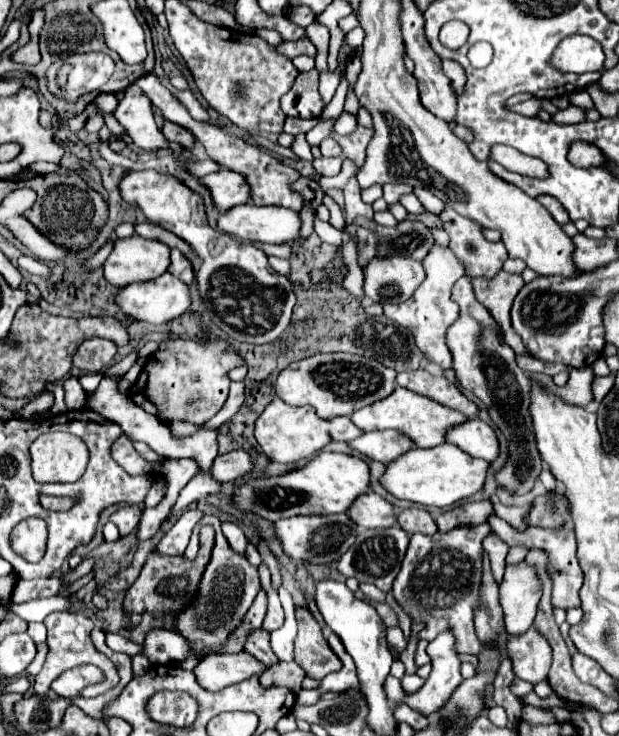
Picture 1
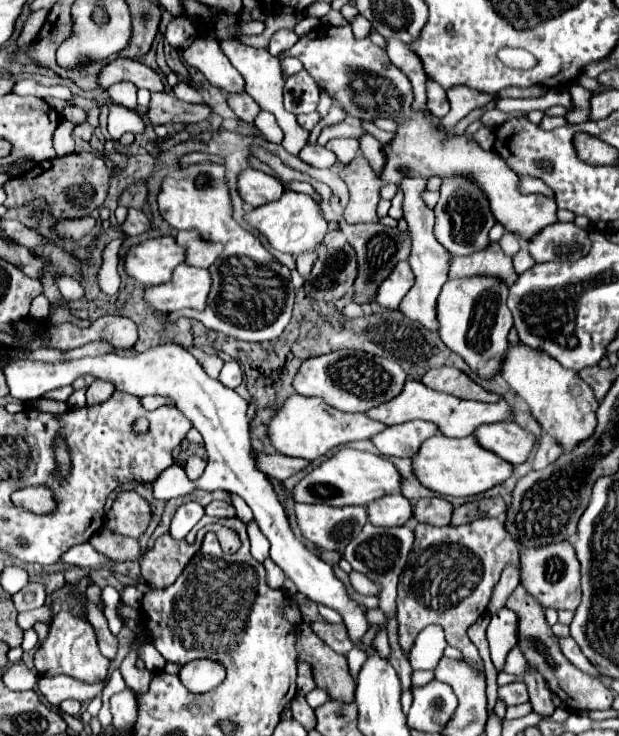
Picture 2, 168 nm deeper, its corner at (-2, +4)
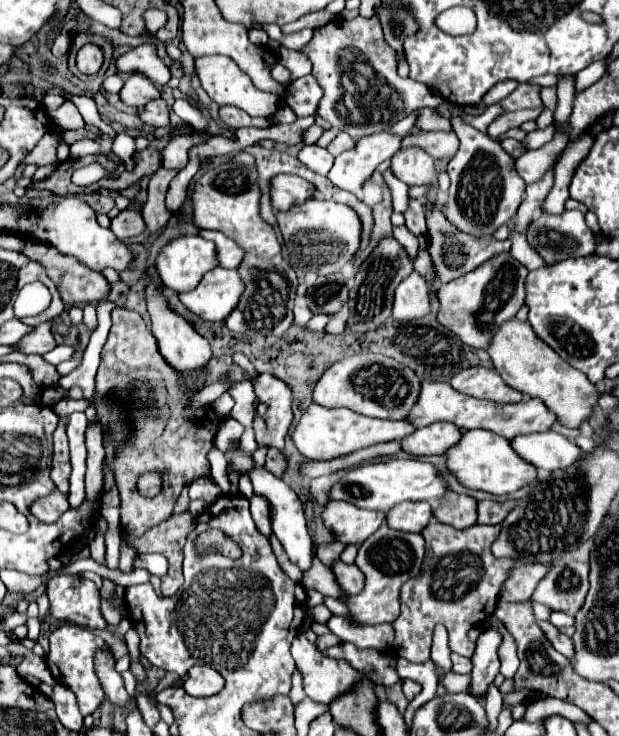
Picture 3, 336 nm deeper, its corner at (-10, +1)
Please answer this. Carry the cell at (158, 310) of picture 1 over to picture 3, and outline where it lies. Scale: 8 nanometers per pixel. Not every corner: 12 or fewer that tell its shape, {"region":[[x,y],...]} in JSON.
{"region":[[236,269],[208,271],[180,301],[206,321],[222,321],[244,285]]}

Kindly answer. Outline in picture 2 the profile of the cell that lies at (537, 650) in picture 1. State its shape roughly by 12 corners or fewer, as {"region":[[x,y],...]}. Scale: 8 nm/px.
{"region":[[528,672],[524,682],[532,710],[544,718],[552,716],[552,692],[544,678]]}

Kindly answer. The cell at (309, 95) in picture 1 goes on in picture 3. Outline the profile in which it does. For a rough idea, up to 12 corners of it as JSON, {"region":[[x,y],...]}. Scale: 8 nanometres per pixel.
{"region":[[316,77],[288,87],[286,103],[298,117],[316,115],[322,93]]}

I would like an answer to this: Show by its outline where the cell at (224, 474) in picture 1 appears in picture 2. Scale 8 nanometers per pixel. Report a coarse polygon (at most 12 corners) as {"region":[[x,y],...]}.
{"region":[[280,452],[256,454],[260,470],[286,480],[310,466]]}

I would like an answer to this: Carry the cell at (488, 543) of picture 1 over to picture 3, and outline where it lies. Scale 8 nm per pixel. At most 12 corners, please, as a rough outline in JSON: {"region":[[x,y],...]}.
{"region":[[498,623],[490,627],[504,635],[498,657],[500,673],[506,679],[514,677],[518,669],[516,639]]}

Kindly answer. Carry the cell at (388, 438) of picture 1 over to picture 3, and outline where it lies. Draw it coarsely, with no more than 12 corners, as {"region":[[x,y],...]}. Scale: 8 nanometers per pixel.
{"region":[[432,423],[400,439],[408,455],[442,455],[460,439],[452,423]]}

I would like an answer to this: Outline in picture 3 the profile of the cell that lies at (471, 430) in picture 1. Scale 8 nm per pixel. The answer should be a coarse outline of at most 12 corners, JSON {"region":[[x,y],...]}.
{"region":[[554,431],[516,435],[510,443],[524,461],[546,471],[582,457]]}

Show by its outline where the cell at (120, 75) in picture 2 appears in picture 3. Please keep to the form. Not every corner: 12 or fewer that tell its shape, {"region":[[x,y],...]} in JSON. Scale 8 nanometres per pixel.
{"region":[[120,73],[104,77],[102,87],[108,93],[118,93],[124,87]]}

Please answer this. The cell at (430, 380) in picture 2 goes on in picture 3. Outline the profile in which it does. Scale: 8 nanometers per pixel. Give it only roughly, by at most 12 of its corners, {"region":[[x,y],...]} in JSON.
{"region":[[470,367],[452,375],[464,395],[497,403],[524,397],[494,369]]}

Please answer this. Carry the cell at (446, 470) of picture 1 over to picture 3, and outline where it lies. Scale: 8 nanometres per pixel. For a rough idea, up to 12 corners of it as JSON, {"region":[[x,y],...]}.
{"region":[[464,431],[446,467],[466,489],[508,495],[536,479],[508,439]]}

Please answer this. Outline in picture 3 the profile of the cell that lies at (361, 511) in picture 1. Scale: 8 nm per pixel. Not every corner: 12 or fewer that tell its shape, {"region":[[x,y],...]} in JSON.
{"region":[[404,501],[386,513],[390,529],[420,533],[432,509]]}

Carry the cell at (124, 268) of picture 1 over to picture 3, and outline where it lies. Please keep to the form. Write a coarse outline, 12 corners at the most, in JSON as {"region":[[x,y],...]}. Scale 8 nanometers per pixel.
{"region":[[168,241],[154,263],[162,283],[184,293],[216,267],[212,241]]}

